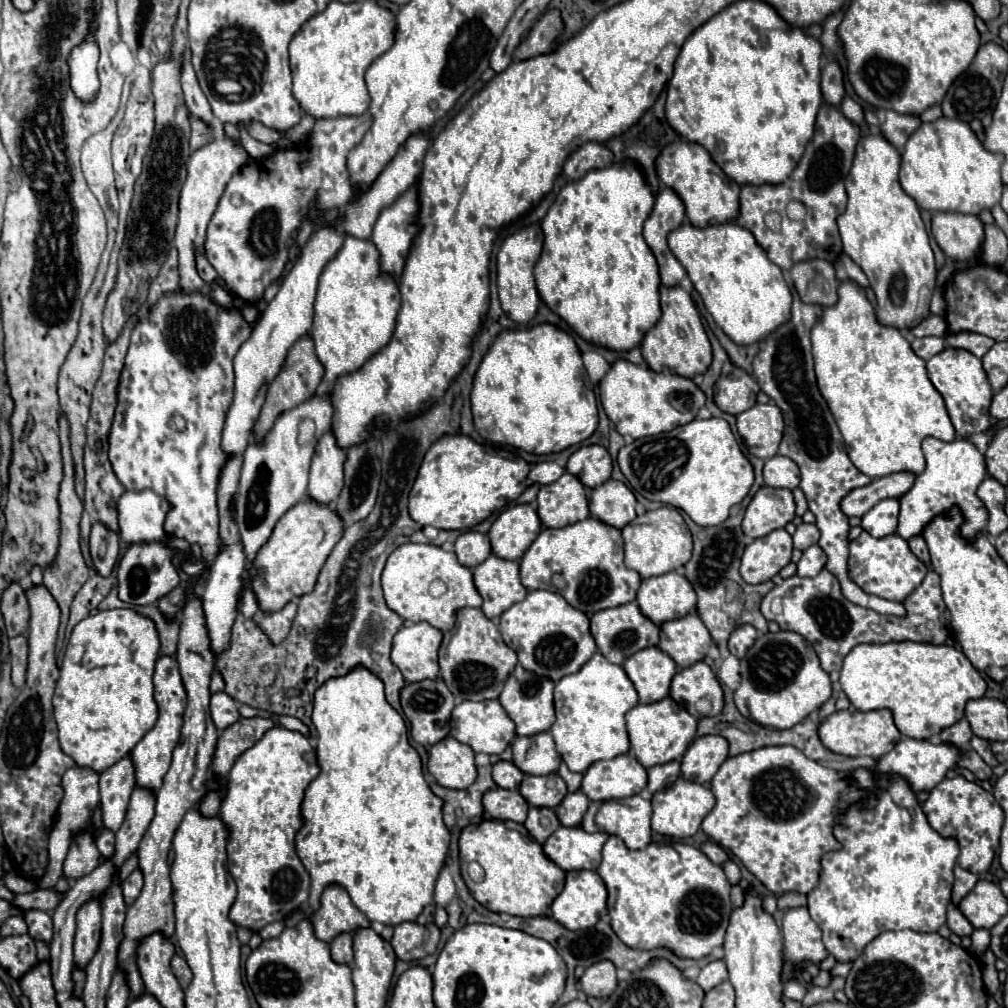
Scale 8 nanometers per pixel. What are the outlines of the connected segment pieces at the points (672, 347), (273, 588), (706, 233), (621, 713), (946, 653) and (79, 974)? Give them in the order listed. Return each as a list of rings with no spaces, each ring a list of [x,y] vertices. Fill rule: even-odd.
[[[674,285],[674,287],[660,287],[660,295],[662,295],[660,299],[662,317],[642,339],[644,361],[652,371],[658,373],[674,373],[682,377],[694,377],[698,373],[704,373],[712,363],[712,347],[690,293]]]
[[[308,497],[288,509],[276,523],[272,537],[258,551],[254,561],[258,575],[252,579],[250,587],[258,597],[260,609],[268,613],[280,611],[292,599],[310,593],[316,585],[324,561],[328,559],[328,553],[334,549],[342,535],[344,525],[340,525],[340,517],[336,517],[328,505],[320,505],[320,501],[312,501]]]
[[[682,223],[680,229],[668,235],[668,245],[688,271],[694,289],[700,293],[718,327],[738,345],[756,343],[788,321],[792,295],[782,269],[768,259],[760,245],[756,245],[748,229],[736,223],[710,225],[706,229]]]
[[[594,653],[590,661],[574,675],[562,677],[554,687],[556,723],[550,733],[556,751],[570,771],[584,773],[594,761],[612,759],[630,751],[626,731],[626,713],[638,705],[638,693],[620,665],[610,663],[604,655]]]
[[[890,641],[888,645],[856,645],[844,659],[840,685],[858,711],[890,709],[902,735],[928,739],[964,717],[964,705],[986,693],[986,681],[964,657],[948,645]]]
[[[74,967],[74,971],[72,971],[72,981],[74,981],[74,997],[80,997],[80,999],[82,999],[82,989],[84,989],[84,981],[86,981],[84,969]]]

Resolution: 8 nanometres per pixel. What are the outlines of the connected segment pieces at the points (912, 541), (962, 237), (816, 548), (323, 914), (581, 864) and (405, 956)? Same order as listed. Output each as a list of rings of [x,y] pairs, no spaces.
[[[916,535],[916,537],[910,537],[908,539],[908,545],[912,549],[912,553],[922,559],[926,565],[930,565],[930,555],[928,555],[928,549],[926,549],[926,541],[922,539],[922,535]]]
[[[934,213],[932,235],[944,255],[956,261],[972,261],[984,243],[984,223],[976,215]]]
[[[812,545],[804,551],[800,563],[798,563],[798,575],[800,577],[816,577],[824,565],[826,565],[826,559],[824,557],[824,551],[820,549],[820,545]]]
[[[334,883],[322,891],[320,905],[308,919],[312,921],[316,937],[322,941],[332,941],[338,933],[350,933],[358,927],[370,925],[366,915],[360,913],[360,909],[356,909],[352,899],[346,895],[346,889]]]
[[[558,827],[544,843],[544,853],[564,871],[598,869],[606,833],[586,833],[582,827]]]
[[[406,921],[394,927],[394,935],[390,939],[398,959],[402,961],[418,961],[436,951],[440,941],[440,929],[434,923],[418,925],[416,921]]]

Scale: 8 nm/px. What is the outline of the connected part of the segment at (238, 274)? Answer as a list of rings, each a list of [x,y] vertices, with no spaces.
[[[370,113],[318,119],[306,151],[298,147],[280,149],[276,155],[258,159],[234,173],[212,215],[204,245],[204,255],[234,297],[246,303],[258,303],[264,289],[282,275],[288,261],[288,247],[314,197],[318,197],[320,211],[348,203],[352,185],[348,181],[346,155],[360,143],[370,125]]]

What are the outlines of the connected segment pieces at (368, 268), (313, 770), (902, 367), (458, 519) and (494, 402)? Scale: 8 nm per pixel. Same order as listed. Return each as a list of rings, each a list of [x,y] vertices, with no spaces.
[[[346,235],[342,249],[328,261],[320,275],[314,303],[312,341],[318,361],[324,365],[324,377],[318,393],[330,393],[334,381],[344,373],[360,369],[368,357],[380,351],[392,337],[400,309],[398,283],[380,273],[378,251],[366,239]]]
[[[284,727],[266,731],[254,747],[236,759],[228,775],[228,793],[220,817],[230,829],[228,865],[238,887],[230,919],[238,927],[258,933],[268,923],[284,921],[308,901],[310,875],[296,855],[294,837],[304,825],[304,791],[318,773],[320,765],[314,747],[304,735]]]
[[[840,281],[838,303],[822,309],[822,317],[812,329],[812,355],[818,389],[826,399],[836,425],[840,427],[848,457],[864,475],[874,479],[896,471],[912,471],[918,475],[926,465],[920,449],[922,439],[956,439],[954,425],[946,413],[942,395],[926,375],[926,361],[912,351],[910,343],[896,327],[882,325],[876,319],[876,311],[870,305],[866,291],[858,283]]]
[[[444,435],[420,465],[410,491],[410,517],[420,525],[466,531],[518,499],[528,487],[526,477],[528,463],[522,457],[500,447],[484,447],[468,435]]]
[[[550,323],[502,331],[474,377],[474,427],[492,443],[538,455],[576,445],[598,427],[597,397],[586,383],[586,375],[580,349],[570,333]]]

